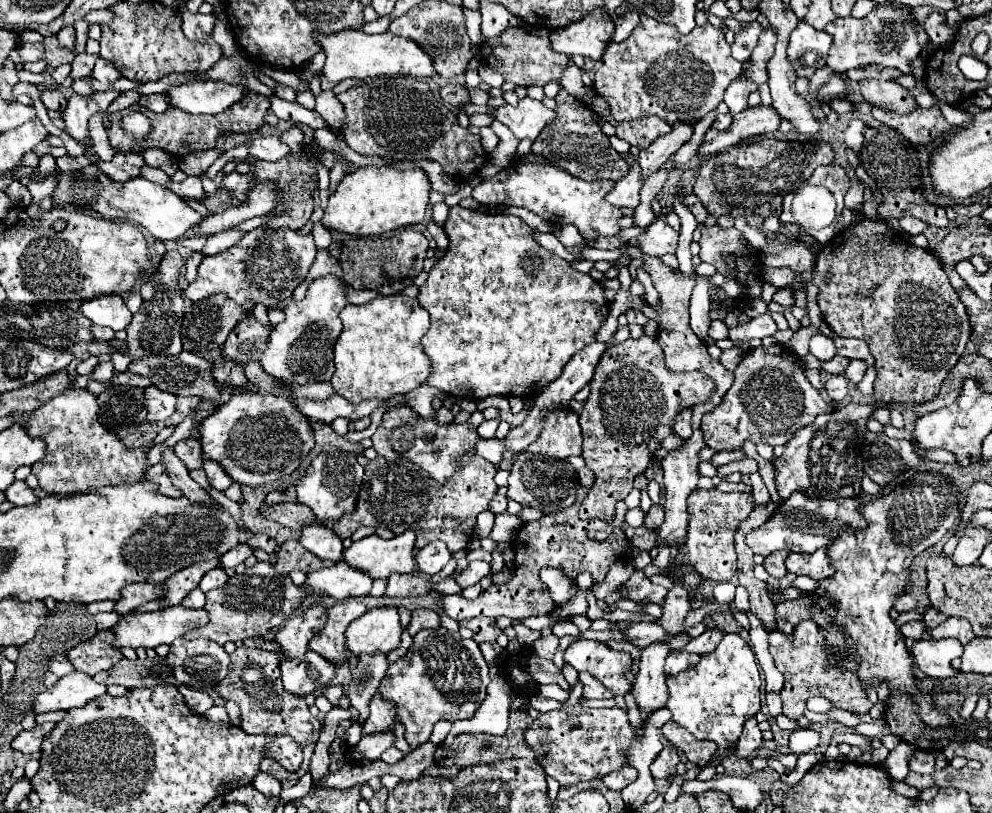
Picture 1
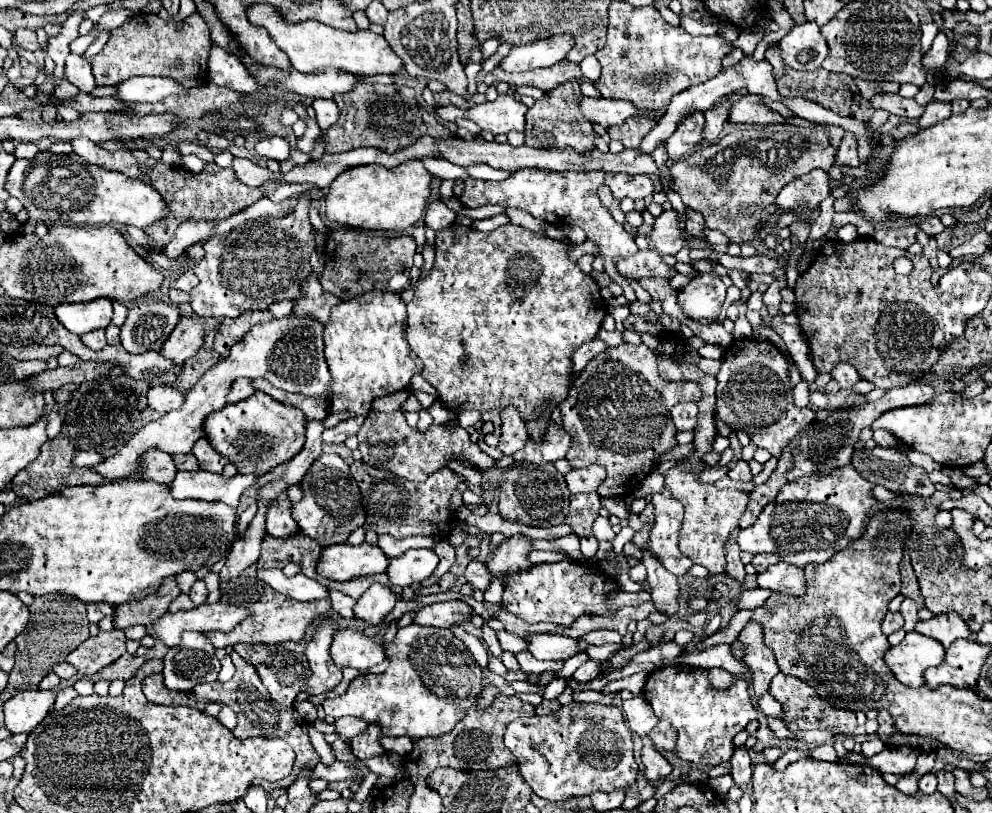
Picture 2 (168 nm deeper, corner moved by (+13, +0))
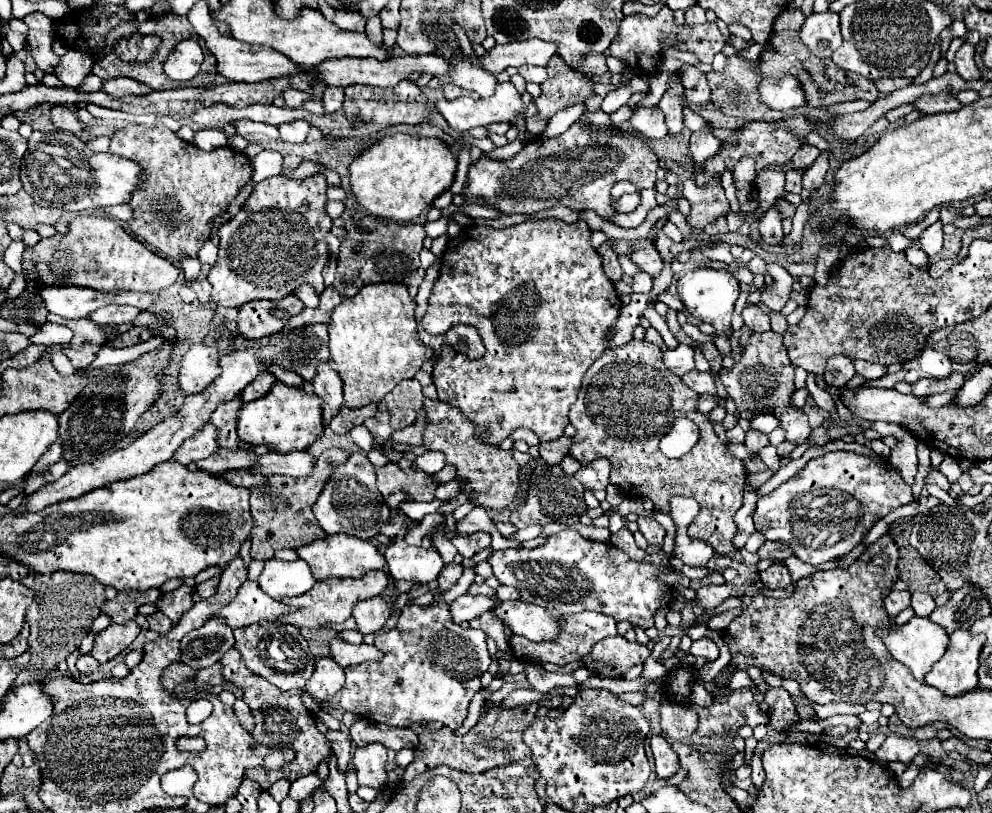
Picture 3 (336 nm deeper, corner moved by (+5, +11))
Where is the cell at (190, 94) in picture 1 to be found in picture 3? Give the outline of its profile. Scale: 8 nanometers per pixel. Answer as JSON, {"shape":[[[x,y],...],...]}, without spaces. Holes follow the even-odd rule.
{"shape":[[[130,77],[108,79],[108,81],[104,81],[102,89],[110,95],[116,95],[116,97],[122,97],[124,93],[128,93],[128,95],[148,95],[148,93],[152,93],[152,89],[148,85],[144,85],[140,81],[134,81]]]}

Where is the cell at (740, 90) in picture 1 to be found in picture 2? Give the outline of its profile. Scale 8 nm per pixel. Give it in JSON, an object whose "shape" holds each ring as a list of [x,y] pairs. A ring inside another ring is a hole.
{"shape":[[[724,102],[720,108],[712,108],[712,110],[704,112],[704,116],[706,116],[704,142],[716,142],[718,140],[718,134],[722,132],[724,122],[728,120],[728,112],[730,112],[730,102]]]}

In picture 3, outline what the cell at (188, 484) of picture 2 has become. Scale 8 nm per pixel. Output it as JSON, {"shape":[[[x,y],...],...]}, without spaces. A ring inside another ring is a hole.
{"shape":[[[296,451],[288,455],[280,453],[264,453],[256,457],[256,465],[248,467],[246,471],[252,475],[292,475],[292,477],[302,477],[310,475],[314,467],[314,459],[306,451]]]}

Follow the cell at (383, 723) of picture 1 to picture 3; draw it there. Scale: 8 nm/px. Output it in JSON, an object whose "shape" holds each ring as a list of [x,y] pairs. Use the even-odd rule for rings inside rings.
{"shape":[[[370,743],[362,749],[356,749],[352,763],[356,767],[360,785],[368,785],[378,791],[386,783],[386,747],[382,743]]]}

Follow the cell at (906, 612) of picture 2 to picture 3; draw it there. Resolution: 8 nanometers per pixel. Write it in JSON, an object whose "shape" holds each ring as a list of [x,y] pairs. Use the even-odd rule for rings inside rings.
{"shape":[[[914,591],[912,593],[912,609],[916,615],[920,617],[928,617],[932,613],[932,609],[936,609],[934,599],[930,597],[930,593],[924,591]]]}

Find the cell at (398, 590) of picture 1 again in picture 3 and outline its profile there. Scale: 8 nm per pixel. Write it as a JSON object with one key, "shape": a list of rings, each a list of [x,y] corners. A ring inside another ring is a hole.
{"shape":[[[376,595],[368,601],[360,601],[356,603],[352,617],[356,619],[356,629],[366,633],[376,633],[380,631],[380,627],[386,623],[386,619],[390,617],[390,607],[392,607],[392,597],[384,597],[384,595]]]}

